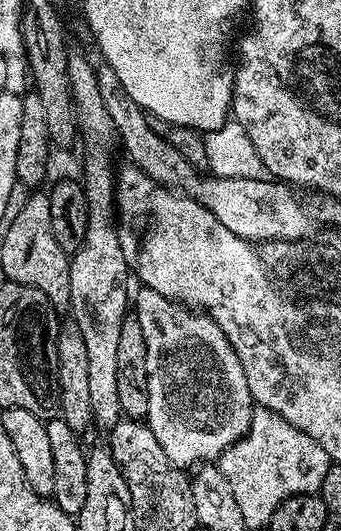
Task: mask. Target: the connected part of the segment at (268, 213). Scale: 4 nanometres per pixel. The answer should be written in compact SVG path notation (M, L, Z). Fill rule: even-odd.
M101 63L96 68L100 94L103 95L104 106L107 107L107 112L118 132L120 148L125 148L125 153L129 156L126 158L132 164L138 165L151 179L155 179L160 185L165 185L168 189L184 193L185 196L195 199L203 207L207 207L207 211L211 211L211 215L215 215L221 221L224 221L227 231L235 231L235 235L239 235L243 240L250 243L302 241L303 238L314 232L315 225L311 220L310 210L306 206L305 209L301 206L300 199L293 194L296 192L288 184L276 179L266 179L264 176L255 179L243 179L242 177L214 177L208 172L201 172L185 159L163 135L156 134L155 131L151 130L145 118L145 110L139 107L139 103L135 103L135 99L131 99L131 95L127 95L119 75L115 75L115 71L111 71L109 65Z

